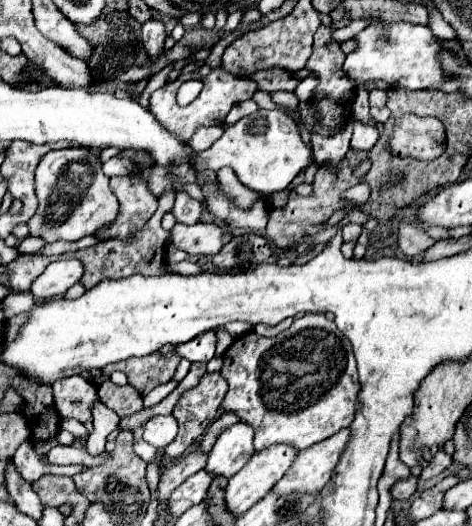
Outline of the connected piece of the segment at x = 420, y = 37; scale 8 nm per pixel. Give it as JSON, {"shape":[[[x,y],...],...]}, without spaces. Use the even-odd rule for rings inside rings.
{"shape":[[[406,21],[400,23],[384,23],[384,25],[370,25],[366,27],[358,37],[358,51],[350,53],[344,61],[344,71],[346,75],[356,83],[364,81],[386,81],[390,85],[402,85],[406,89],[428,89],[428,87],[438,87],[446,83],[446,75],[442,71],[442,65],[438,61],[438,51],[442,49],[436,37],[432,35],[430,27],[424,25],[412,25]],[[388,31],[390,39],[380,41],[378,33]]]}

